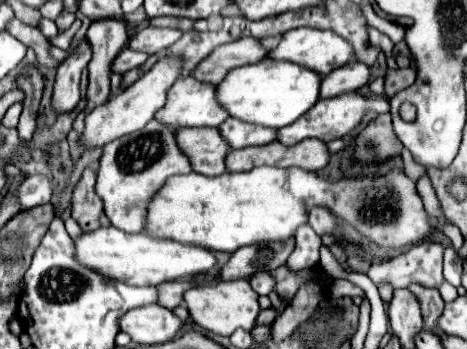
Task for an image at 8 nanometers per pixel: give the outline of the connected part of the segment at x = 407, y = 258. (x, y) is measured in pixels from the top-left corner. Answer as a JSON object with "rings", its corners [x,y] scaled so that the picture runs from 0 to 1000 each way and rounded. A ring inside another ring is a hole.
{"rings":[[[906,693],[906,699],[893,699],[884,711],[876,711],[872,722],[846,734],[842,745],[833,751],[820,751],[820,756],[794,756],[786,791],[799,802],[799,814],[837,814],[846,831],[850,825],[872,825],[880,808],[893,808],[901,819],[914,819],[914,825],[940,825],[944,808],[949,808],[949,711],[940,699],[927,699],[927,693]]]}

